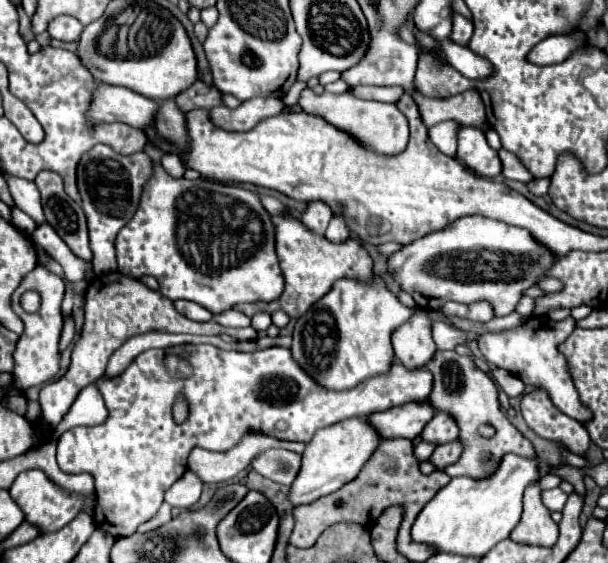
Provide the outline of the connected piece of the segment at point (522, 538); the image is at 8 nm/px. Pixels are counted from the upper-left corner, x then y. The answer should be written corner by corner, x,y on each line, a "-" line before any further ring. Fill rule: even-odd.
534,483
524,493
524,513
516,529
510,533
516,543
530,543
550,547
558,539
558,525
552,521
550,511
540,501
540,485

